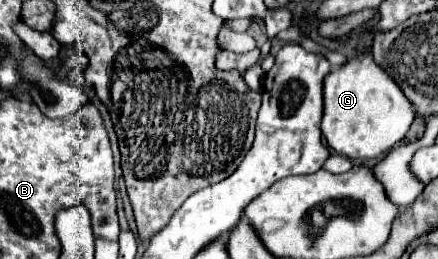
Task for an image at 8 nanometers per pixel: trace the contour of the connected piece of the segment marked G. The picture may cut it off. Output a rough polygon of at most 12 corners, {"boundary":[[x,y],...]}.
{"boundary":[[369,48],[323,80],[321,132],[349,160],[405,138],[413,104]]}

